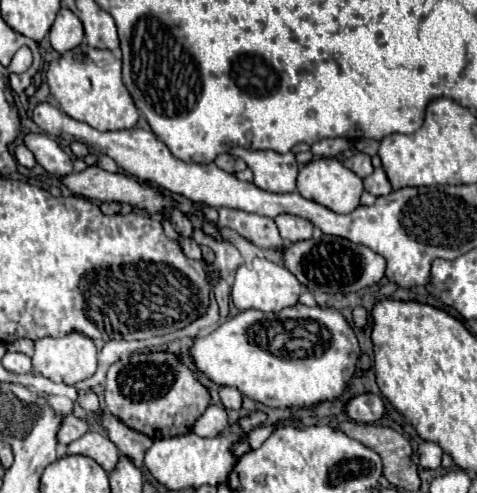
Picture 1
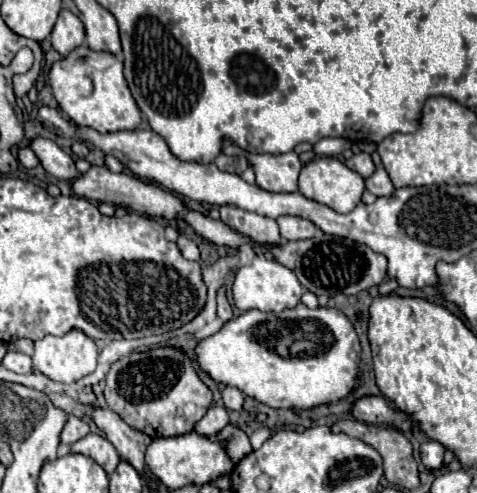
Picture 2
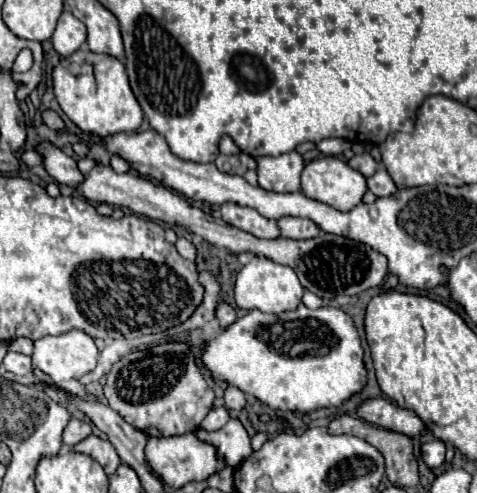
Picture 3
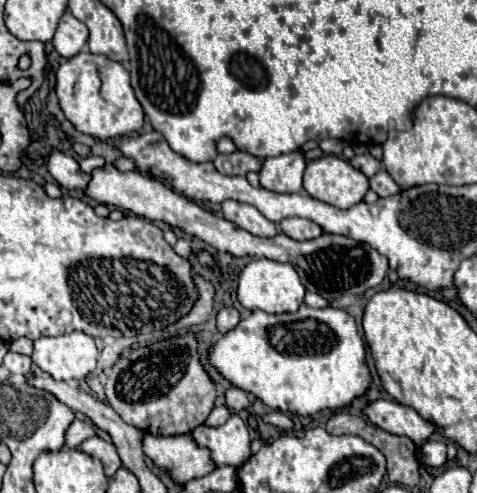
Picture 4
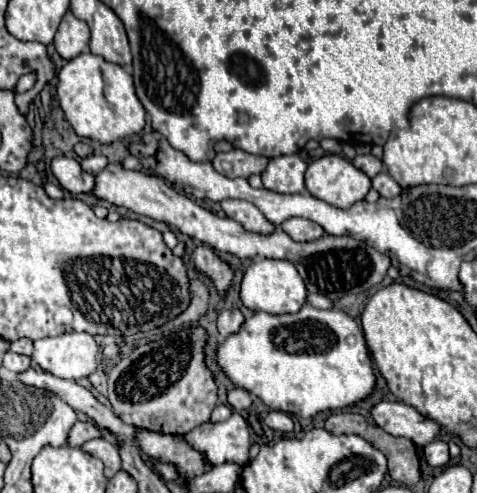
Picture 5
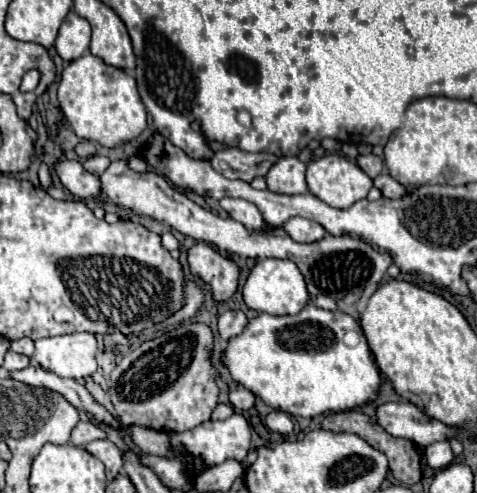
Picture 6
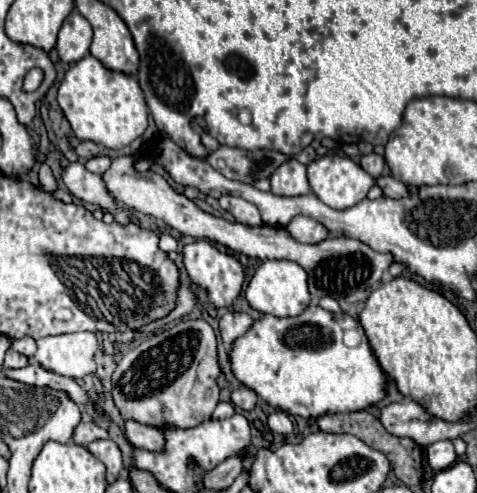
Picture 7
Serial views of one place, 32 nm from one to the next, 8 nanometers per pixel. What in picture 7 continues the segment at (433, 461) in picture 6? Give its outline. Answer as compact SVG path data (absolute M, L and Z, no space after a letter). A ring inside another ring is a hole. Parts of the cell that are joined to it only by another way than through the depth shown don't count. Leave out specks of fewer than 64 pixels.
M440 440L426 448L426 458L428 458L430 468L444 470L456 462L456 452L450 440Z

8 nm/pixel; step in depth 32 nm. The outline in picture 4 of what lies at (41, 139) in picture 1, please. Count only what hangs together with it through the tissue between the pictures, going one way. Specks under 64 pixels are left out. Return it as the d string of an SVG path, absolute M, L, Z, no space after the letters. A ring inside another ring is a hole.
M52 150L48 154L48 160L46 160L46 168L48 172L54 176L54 180L64 186L64 188L78 188L82 190L84 184L88 184L88 174L84 174L80 168L78 168L78 162L72 158L72 156L66 156L64 152L58 152L58 150Z

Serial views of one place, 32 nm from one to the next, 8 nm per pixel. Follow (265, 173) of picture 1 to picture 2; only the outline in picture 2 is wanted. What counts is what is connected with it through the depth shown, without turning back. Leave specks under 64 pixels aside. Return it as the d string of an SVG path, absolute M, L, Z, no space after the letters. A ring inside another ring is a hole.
M228 142L224 144L224 152L230 156L244 156L256 174L256 186L260 186L262 190L268 190L268 192L296 192L298 190L298 174L300 174L302 162L296 152L252 154Z

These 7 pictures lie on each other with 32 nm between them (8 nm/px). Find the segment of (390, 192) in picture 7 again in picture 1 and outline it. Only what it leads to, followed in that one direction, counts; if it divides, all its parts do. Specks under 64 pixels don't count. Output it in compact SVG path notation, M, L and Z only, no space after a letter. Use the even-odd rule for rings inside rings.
M376 168L370 176L364 178L364 188L374 196L388 196L392 192L392 188L388 184L388 178L386 178L382 168Z

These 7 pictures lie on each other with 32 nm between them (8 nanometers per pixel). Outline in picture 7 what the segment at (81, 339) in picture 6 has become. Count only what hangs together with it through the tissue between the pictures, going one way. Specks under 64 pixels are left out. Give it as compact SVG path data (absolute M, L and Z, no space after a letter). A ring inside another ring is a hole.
M74 332L74 334L60 334L60 336L46 336L40 338L36 342L38 350L34 354L34 358L40 362L42 368L56 372L60 376L68 376L68 378L84 378L86 374L94 374L96 372L96 362L94 362L94 354L98 350L98 340L94 332Z

